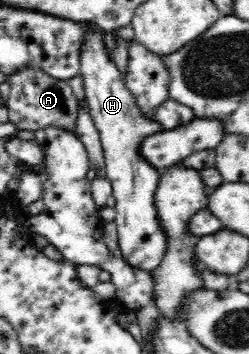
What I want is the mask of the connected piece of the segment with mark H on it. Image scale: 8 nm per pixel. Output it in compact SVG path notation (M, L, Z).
M86 23L86 36L84 36L84 44L82 44L82 54L80 54L80 78L84 83L85 98L89 113L96 125L103 146L103 156L105 159L105 170L108 181L112 183L112 194L116 201L114 208L116 209L116 229L118 229L118 242L121 254L123 254L124 262L132 265L136 269L144 269L153 271L164 258L164 254L168 252L168 236L162 229L159 222L159 215L156 211L155 193L161 178L158 169L154 168L150 162L140 153L144 138L152 134L156 134L163 128L156 122L152 121L140 111L140 107L136 105L134 95L130 93L128 87L124 84L124 75L118 71L113 60L110 60L105 50L103 41L104 30L101 30L95 24Z

